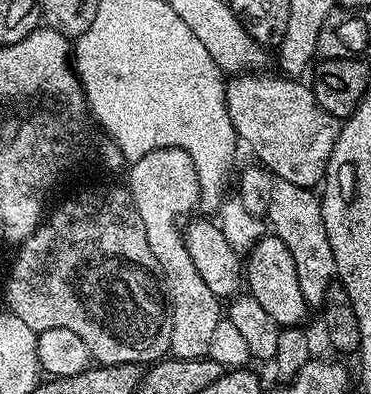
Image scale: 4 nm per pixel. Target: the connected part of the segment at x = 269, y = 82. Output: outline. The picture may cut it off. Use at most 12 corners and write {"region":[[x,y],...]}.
{"region":[[236,74],[237,137],[277,180],[315,189],[341,121],[311,87]]}

